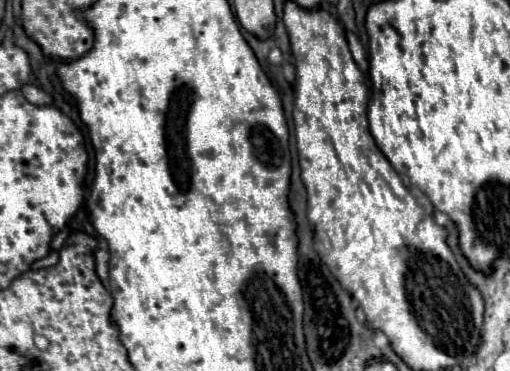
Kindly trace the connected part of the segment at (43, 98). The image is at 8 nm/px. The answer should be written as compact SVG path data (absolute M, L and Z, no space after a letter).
M32 84L22 86L22 94L28 98L28 102L32 102L36 106L50 106L52 104L52 96L48 92L44 92L42 88L36 88Z

